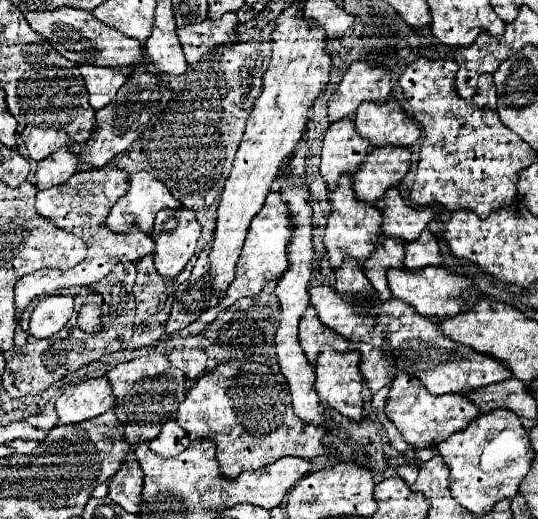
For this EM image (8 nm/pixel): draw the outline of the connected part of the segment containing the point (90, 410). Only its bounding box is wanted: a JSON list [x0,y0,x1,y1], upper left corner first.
[57,377,113,423]

